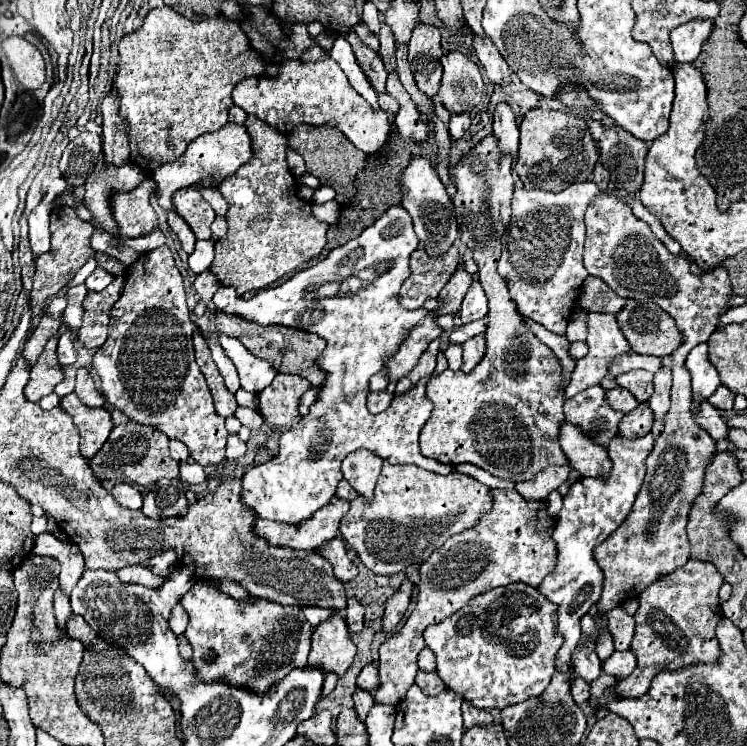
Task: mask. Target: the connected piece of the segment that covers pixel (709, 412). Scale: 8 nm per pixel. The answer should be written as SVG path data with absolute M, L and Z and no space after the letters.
M702 401L700 403L700 409L692 409L692 417L694 421L704 429L708 431L708 435L718 441L718 439L724 439L728 435L728 427L724 423L724 415L722 411L718 411L716 407L712 407L708 401Z

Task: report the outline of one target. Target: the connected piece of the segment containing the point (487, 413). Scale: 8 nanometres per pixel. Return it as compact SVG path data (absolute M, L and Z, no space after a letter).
M488 135L484 137L454 169L454 185L456 195L452 199L454 213L458 219L458 227L462 229L462 243L474 253L474 261L478 263L478 275L482 289L488 297L488 331L486 331L486 353L484 359L470 371L442 371L434 377L430 377L426 385L426 395L434 403L434 411L430 419L426 421L422 433L420 433L420 451L426 457L432 457L440 463L472 463L482 467L484 471L510 479L514 483L528 481L536 477L540 471L544 471L550 465L570 465L560 443L560 427L564 423L564 389L562 389L562 365L556 359L556 355L540 343L532 333L528 333L528 327L522 323L516 305L510 301L508 287L504 279L496 273L496 261L500 259L500 237L504 235L506 223L510 219L510 201L512 201L512 159L504 159L496 147L496 137Z

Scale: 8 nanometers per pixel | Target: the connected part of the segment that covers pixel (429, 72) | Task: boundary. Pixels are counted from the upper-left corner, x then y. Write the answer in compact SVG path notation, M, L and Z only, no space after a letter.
M418 23L408 41L408 63L418 89L430 97L434 97L440 89L442 55L444 53L440 45L440 31L434 25Z

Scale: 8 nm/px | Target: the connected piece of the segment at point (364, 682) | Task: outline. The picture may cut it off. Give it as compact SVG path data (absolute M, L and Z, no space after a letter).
M366 665L360 675L358 675L358 687L372 693L372 691L378 691L380 687L380 675L378 675L378 669L374 665Z

